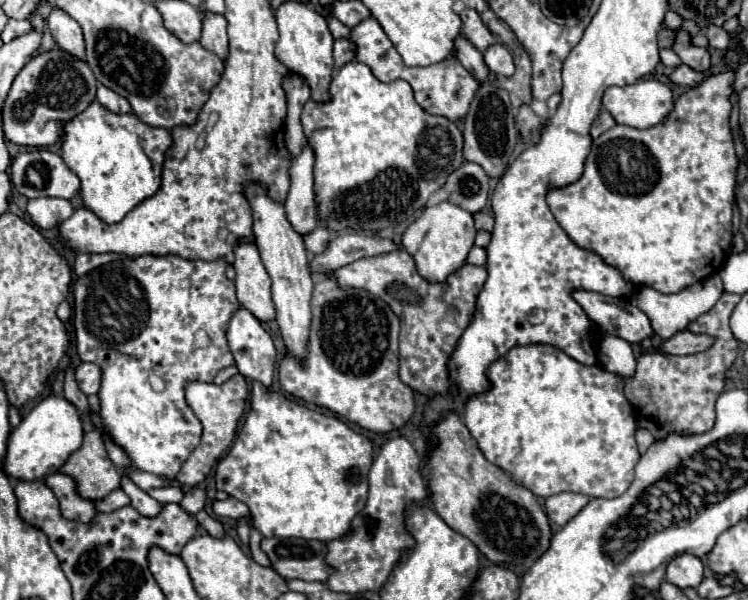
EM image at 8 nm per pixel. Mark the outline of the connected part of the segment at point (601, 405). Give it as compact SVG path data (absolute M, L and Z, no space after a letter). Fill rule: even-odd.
M525 345L525 347L513 347L509 349L503 357L499 357L487 371L487 377L491 381L491 389L487 393L481 393L481 395L475 395L469 399L467 407L465 407L465 413L463 413L463 421L467 425L467 429L471 431L471 435L477 439L479 443L479 449L483 451L483 455L493 463L497 465L499 469L503 469L505 473L511 475L511 479L519 485L523 485L525 489L529 489L533 495L537 497L551 497L551 495L557 495L557 493L563 493L563 491L573 491L573 493L583 493L587 497L605 497L605 499L613 499L613 497L619 497L627 491L627 487L631 485L633 481L633 469L639 461L639 451L637 451L637 443L635 443L635 417L633 417L633 407L629 405L629 401L625 399L625 393L623 393L623 379L615 373L609 373L607 369L599 367L599 365L593 365L593 367L587 367L583 363L577 363L575 359L571 359L569 355L565 355L561 349L557 347L551 347L551 345ZM617 409L619 415L621 415L621 421L617 425L611 425L609 423L609 415L611 411Z

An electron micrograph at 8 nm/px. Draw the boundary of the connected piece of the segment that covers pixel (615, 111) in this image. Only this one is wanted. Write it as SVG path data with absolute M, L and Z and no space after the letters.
M639 79L633 85L609 87L603 95L603 107L615 117L615 121L635 127L635 129L649 129L661 123L673 111L673 105L675 105L673 91L657 79Z

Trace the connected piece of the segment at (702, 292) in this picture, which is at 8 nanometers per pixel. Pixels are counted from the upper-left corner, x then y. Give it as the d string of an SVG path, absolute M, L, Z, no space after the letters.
M713 275L713 277L707 277L705 281L699 281L697 285L691 285L689 289L683 289L679 293L673 293L673 295L665 295L665 293L659 293L651 287L641 287L639 293L631 299L631 303L635 307L639 307L651 321L653 325L653 331L655 335L659 335L661 339L669 339L673 333L677 331L685 331L687 325L697 319L701 313L709 311L717 299L721 297L723 293L723 285L721 285L721 277L719 275Z

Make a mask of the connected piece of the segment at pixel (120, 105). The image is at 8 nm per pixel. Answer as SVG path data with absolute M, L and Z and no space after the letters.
M99 85L99 89L97 89L97 101L107 109L107 111L111 111L111 113L131 113L133 109L131 109L131 105L129 105L129 101L125 99L125 97L121 97L121 95L117 95L115 91L111 91L111 89L107 89L105 85Z

